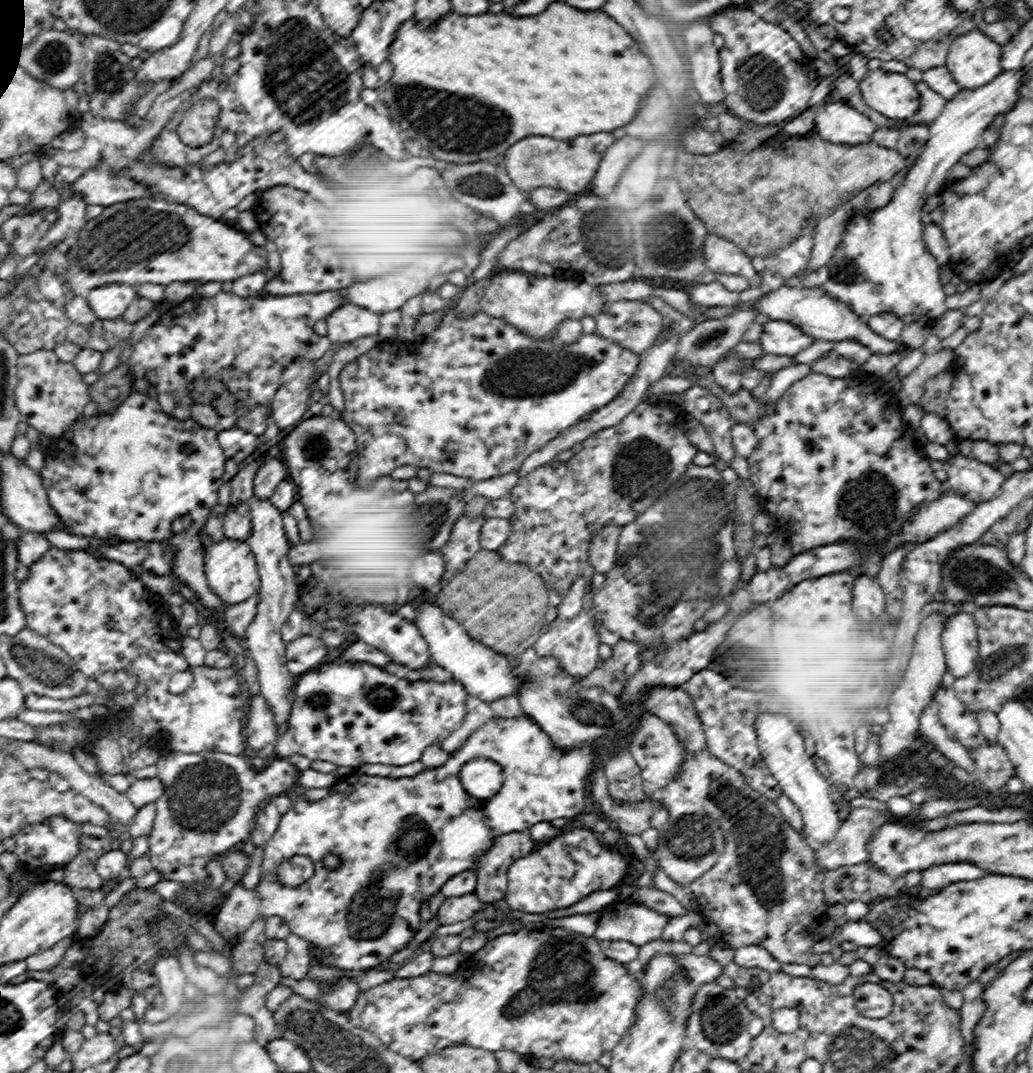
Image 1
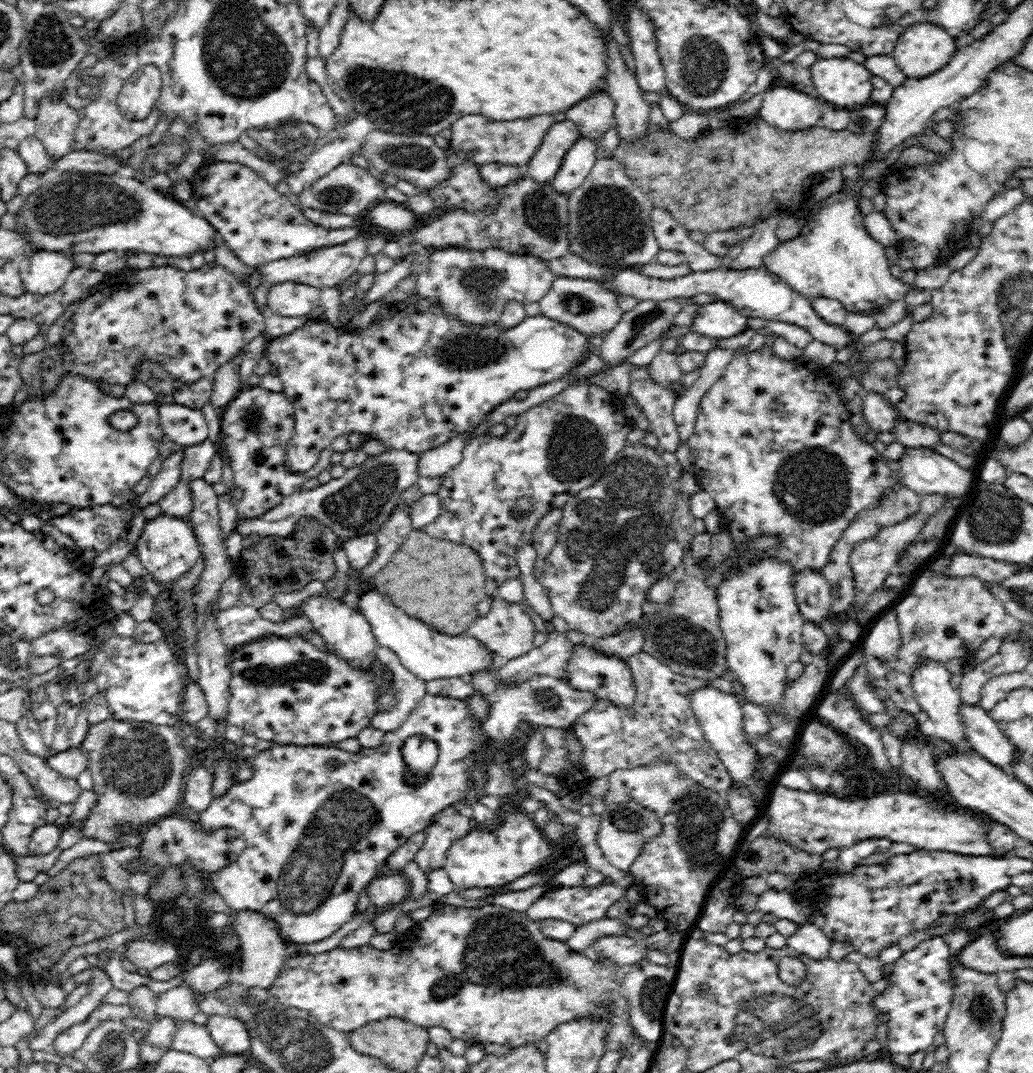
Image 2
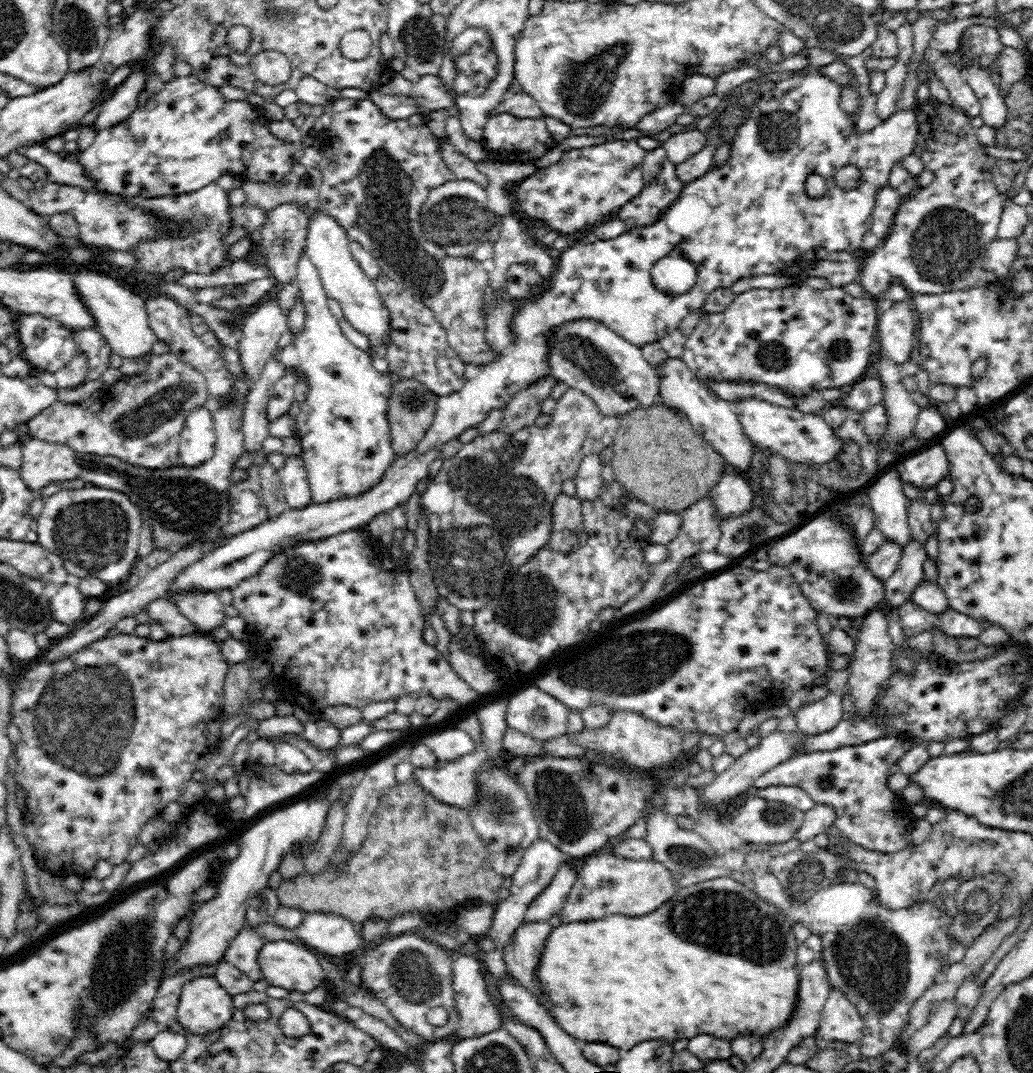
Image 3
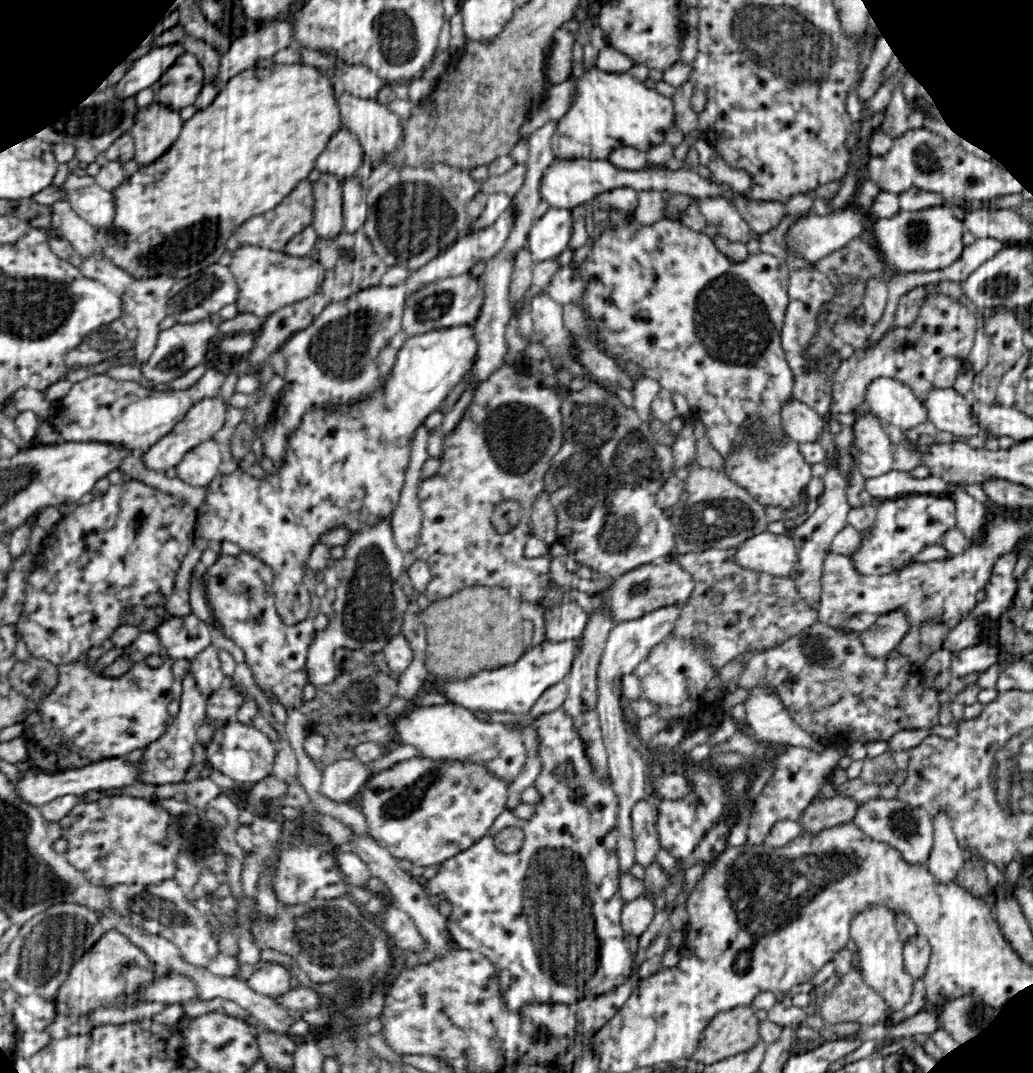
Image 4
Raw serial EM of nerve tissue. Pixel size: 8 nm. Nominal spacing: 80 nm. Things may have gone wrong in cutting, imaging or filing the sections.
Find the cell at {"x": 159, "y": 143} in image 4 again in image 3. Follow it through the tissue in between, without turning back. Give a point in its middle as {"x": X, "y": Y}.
{"x": 638, "y": 1069}

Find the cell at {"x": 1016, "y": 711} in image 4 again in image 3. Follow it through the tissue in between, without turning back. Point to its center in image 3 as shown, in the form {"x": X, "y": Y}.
{"x": 278, "y": 19}

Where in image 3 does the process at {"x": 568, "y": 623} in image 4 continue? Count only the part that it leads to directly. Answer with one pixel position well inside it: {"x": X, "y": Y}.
{"x": 491, "y": 506}

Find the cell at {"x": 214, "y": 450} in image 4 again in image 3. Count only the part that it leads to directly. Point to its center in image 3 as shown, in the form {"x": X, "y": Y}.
{"x": 811, "y": 718}

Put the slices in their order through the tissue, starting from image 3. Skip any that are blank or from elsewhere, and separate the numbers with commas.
3, 1, 2, 4

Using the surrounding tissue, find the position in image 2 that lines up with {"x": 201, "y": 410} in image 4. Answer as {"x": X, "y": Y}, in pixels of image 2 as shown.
{"x": 328, "y": 261}

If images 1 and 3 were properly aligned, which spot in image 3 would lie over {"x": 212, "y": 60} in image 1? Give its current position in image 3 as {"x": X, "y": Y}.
{"x": 964, "y": 969}

